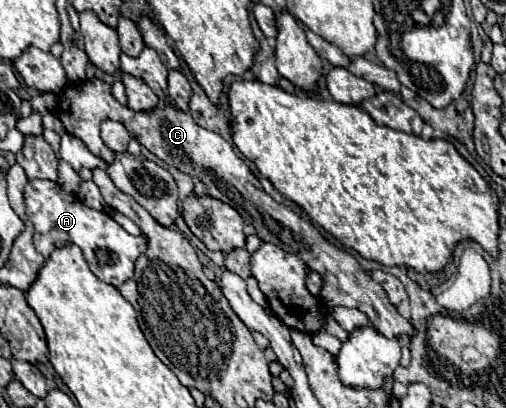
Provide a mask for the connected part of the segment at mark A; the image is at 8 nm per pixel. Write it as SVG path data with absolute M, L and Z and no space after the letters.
M29 181L23 189L23 199L27 207L27 215L35 225L35 249L47 259L53 249L75 243L89 263L89 269L105 283L113 287L121 287L127 279L133 277L135 261L147 249L147 241L139 235L129 235L117 221L113 221L107 213L87 207L79 197L65 193L53 181Z

